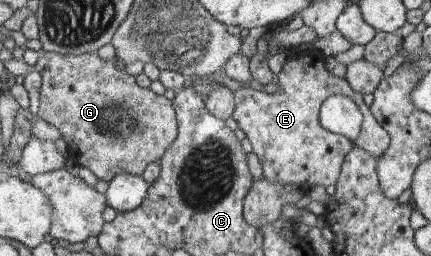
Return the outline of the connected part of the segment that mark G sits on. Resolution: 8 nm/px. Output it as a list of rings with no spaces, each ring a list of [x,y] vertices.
[[[44,52],[37,62],[36,70],[43,76],[43,92],[38,117],[57,126],[63,139],[71,146],[71,152],[78,158],[78,164],[88,168],[101,180],[110,183],[123,172],[143,174],[149,164],[160,162],[165,152],[177,140],[180,121],[174,101],[153,90],[141,88],[137,78],[117,66],[117,60],[103,60],[97,53],[71,56]]]

